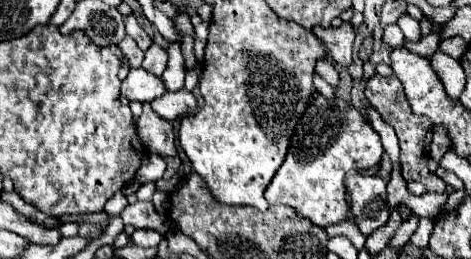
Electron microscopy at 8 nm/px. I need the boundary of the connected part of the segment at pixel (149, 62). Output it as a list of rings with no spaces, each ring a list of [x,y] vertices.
[[[152,44],[146,50],[146,58],[142,62],[142,68],[146,68],[148,72],[152,72],[156,76],[162,76],[162,72],[166,70],[166,66],[168,66],[168,52],[162,46]]]

